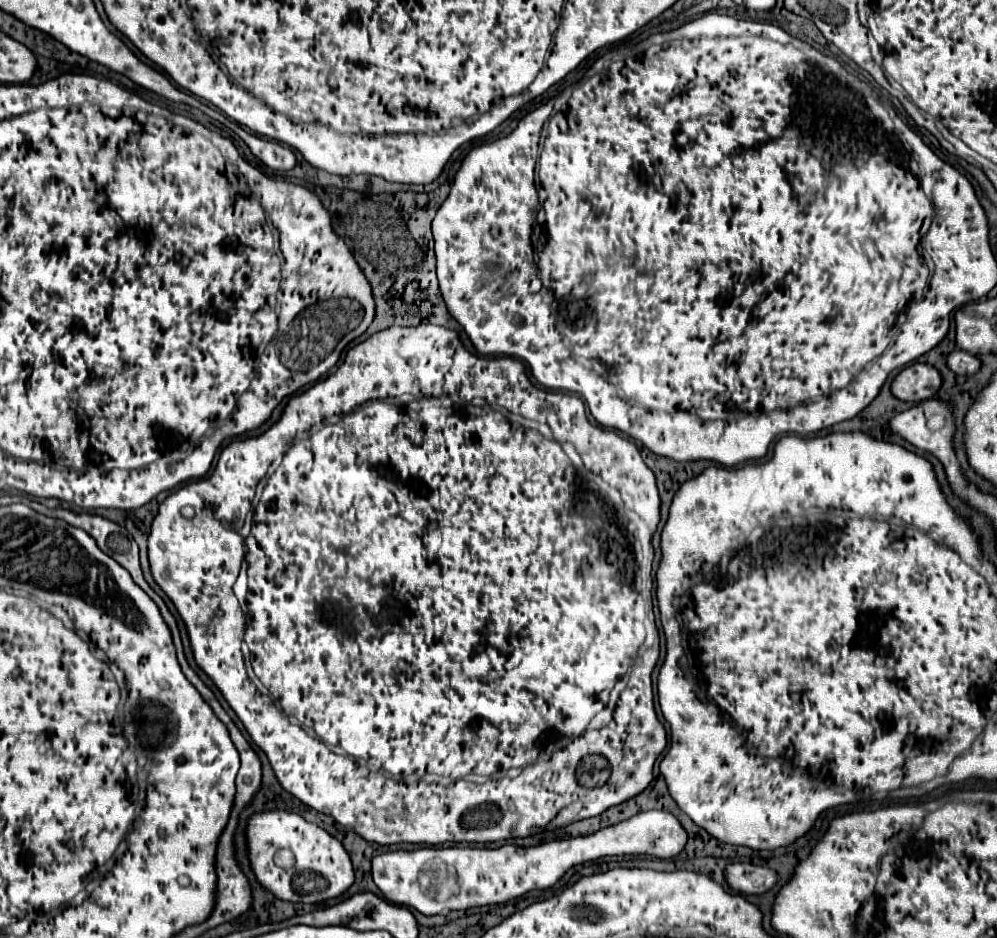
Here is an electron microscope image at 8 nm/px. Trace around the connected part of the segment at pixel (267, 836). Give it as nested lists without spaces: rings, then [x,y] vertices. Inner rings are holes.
[[[269,811],[253,815],[249,819],[247,839],[249,839],[249,861],[259,883],[279,899],[293,903],[317,903],[325,899],[335,899],[343,891],[347,891],[355,881],[351,859],[343,849],[343,845],[325,829],[305,821],[295,813]],[[279,849],[291,849],[295,853],[297,863],[291,869],[275,865],[273,857],[275,851]]]

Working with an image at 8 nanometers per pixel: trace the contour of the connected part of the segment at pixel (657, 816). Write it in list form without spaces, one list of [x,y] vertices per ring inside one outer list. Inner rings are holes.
[[[645,811],[593,835],[543,843],[537,847],[505,844],[495,849],[477,847],[427,847],[415,851],[391,851],[373,859],[373,881],[381,893],[397,905],[413,907],[423,915],[439,915],[445,909],[459,911],[491,903],[505,903],[531,889],[547,889],[573,867],[604,856],[675,858],[687,843],[687,831],[667,811]]]

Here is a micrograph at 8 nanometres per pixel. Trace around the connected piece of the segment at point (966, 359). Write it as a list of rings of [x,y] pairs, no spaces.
[[[967,351],[949,353],[947,363],[957,375],[975,375],[981,369],[981,361],[975,355],[967,353]]]

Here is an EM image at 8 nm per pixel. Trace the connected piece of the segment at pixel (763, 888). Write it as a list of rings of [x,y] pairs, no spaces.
[[[731,863],[725,871],[727,883],[741,895],[761,895],[777,885],[779,875],[769,867],[749,863]]]

